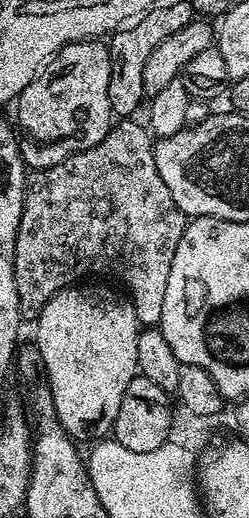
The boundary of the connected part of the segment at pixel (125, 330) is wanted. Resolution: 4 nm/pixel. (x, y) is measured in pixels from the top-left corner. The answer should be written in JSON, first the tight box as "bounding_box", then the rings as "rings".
{"bounding_box":[35,286,139,442],"rings":[[[70,286],[59,290],[46,302],[43,310],[37,313],[35,317],[35,323],[37,323],[37,341],[35,341],[35,347],[41,356],[41,366],[45,369],[45,378],[51,390],[51,398],[55,402],[55,414],[59,418],[61,425],[65,427],[65,433],[73,437],[74,441],[77,442],[82,442],[81,440],[96,442],[106,439],[112,433],[113,423],[119,414],[119,402],[123,402],[123,394],[127,391],[127,386],[133,381],[134,376],[138,375],[139,325],[137,315],[135,314],[135,306],[128,295],[122,294],[120,291],[118,291],[119,293],[112,292],[109,288],[81,287],[85,286]]]}

